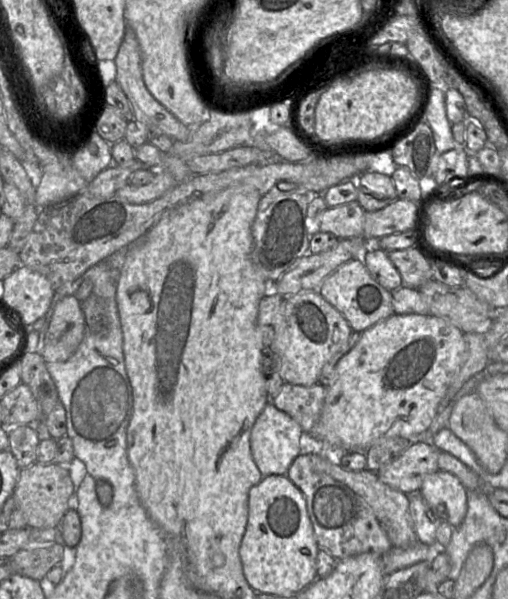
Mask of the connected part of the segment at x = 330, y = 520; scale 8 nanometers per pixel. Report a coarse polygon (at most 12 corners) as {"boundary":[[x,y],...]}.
{"boundary":[[298,455],[286,475],[337,560],[393,545],[370,506]]}

